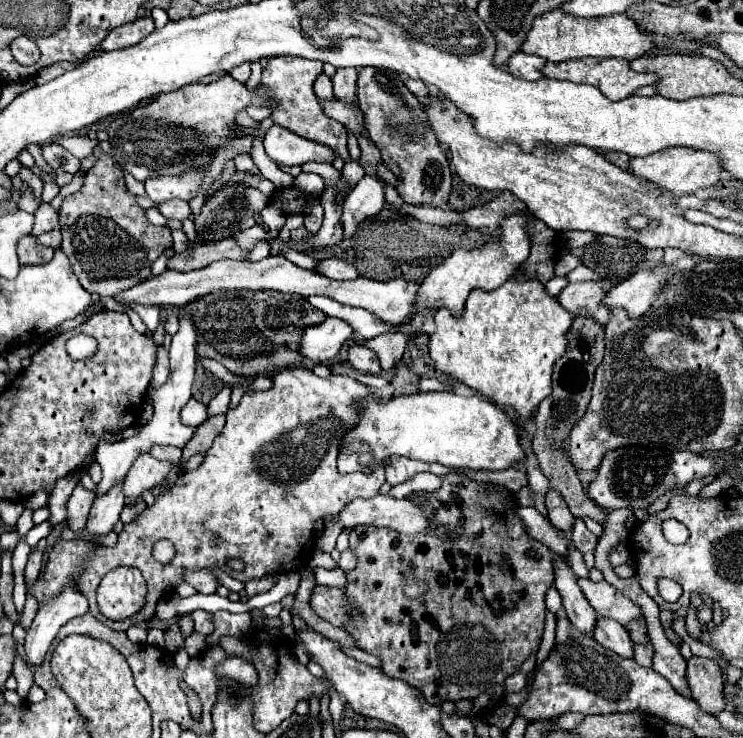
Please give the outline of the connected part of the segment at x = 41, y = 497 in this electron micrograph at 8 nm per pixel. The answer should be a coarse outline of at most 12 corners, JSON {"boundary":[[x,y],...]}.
{"boundary":[[42,490],[25,502],[33,511],[47,504],[48,494]]}

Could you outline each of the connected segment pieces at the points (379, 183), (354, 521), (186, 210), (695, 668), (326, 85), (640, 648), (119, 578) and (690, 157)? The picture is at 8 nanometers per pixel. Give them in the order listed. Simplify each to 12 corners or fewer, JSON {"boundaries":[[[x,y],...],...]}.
{"boundaries":[[[364,175],[342,205],[344,237],[384,207],[384,181]],[[354,499],[326,523],[318,545],[330,553],[346,525],[428,531],[408,499]],[[168,199],[156,205],[166,219],[190,217],[186,201]],[[688,659],[694,701],[710,713],[724,709],[722,669],[714,659]],[[326,73],[314,81],[320,99],[332,99],[332,81]],[[634,643],[634,659],[642,667],[652,665],[654,645]],[[116,567],[98,587],[104,617],[134,615],[145,605],[146,581]],[[670,147],[630,159],[630,173],[674,195],[716,185],[714,151]]]}

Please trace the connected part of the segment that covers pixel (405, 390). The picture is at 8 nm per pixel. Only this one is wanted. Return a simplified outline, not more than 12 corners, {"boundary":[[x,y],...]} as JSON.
{"boundary":[[402,359],[394,365],[392,397],[418,393],[420,377]]}

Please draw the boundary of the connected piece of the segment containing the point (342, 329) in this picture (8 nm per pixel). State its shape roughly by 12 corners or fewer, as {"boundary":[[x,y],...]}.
{"boundary":[[342,319],[306,327],[300,351],[312,363],[326,363],[352,339]]}

